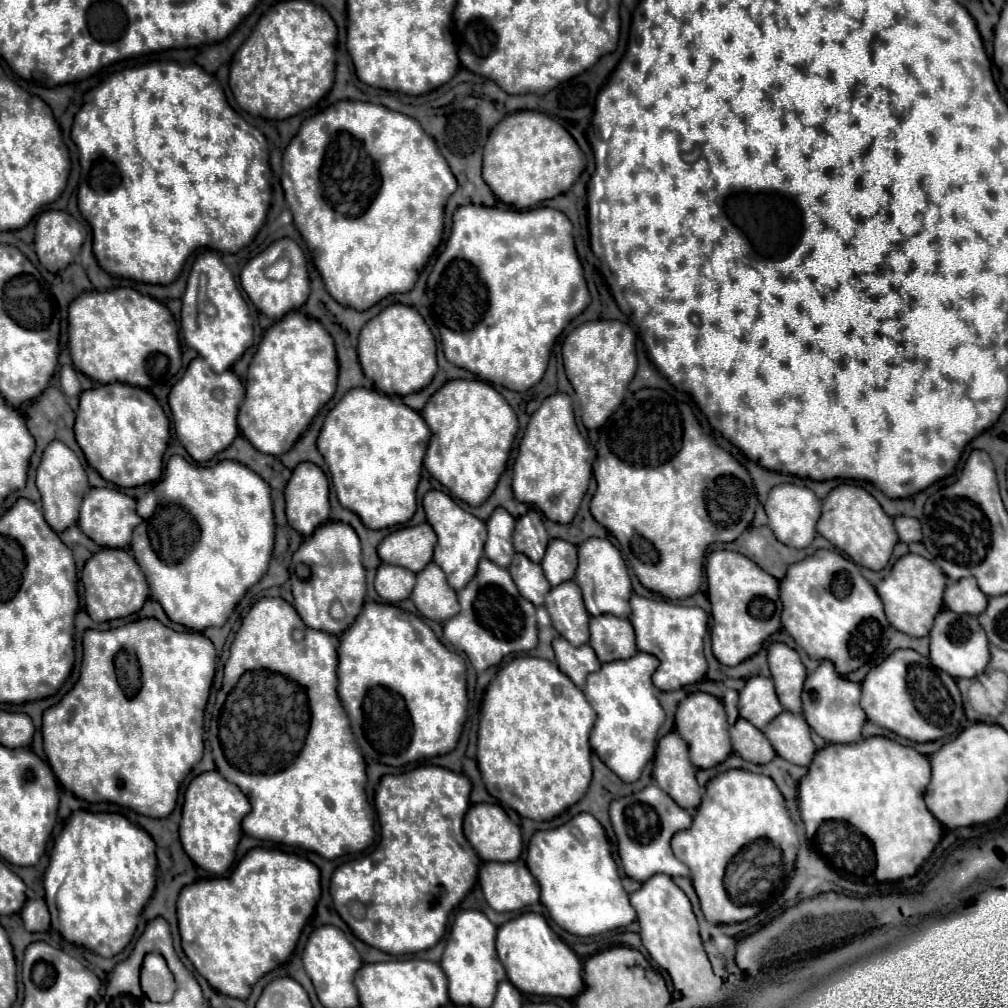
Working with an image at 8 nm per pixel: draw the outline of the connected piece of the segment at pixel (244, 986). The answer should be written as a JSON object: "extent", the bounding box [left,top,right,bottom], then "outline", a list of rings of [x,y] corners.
{"extent":[180,849,320,999],"outline":[[[252,849],[232,877],[196,881],[180,891],[182,949],[212,989],[246,999],[262,975],[292,955],[300,933],[315,915],[320,894],[320,871],[308,859],[276,849]]]}

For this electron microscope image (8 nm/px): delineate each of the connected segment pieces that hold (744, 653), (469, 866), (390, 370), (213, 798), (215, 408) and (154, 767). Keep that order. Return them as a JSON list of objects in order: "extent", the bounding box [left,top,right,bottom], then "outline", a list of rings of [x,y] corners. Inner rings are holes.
[{"extent":[706,551,782,665],"outline":[[[714,551],[706,559],[706,581],[714,619],[710,633],[714,657],[722,665],[738,665],[752,657],[766,637],[780,629],[782,603],[778,599],[778,579],[736,551]]]},{"extent":[330,765,480,955],"outline":[[[424,765],[400,775],[384,775],[376,789],[376,811],[380,821],[380,845],[372,855],[362,855],[340,865],[330,883],[334,909],[354,935],[390,955],[418,953],[434,947],[444,931],[450,911],[477,882],[480,859],[466,841],[463,820],[470,807],[470,779],[444,767]]]},{"extent":[358,305,436,395],"outline":[[[388,305],[380,315],[370,319],[358,337],[358,357],[364,375],[374,381],[384,395],[410,395],[424,389],[436,373],[436,341],[422,315],[408,305]]]},{"extent":[180,771,250,875],"outline":[[[218,771],[200,773],[194,777],[184,793],[182,821],[180,821],[180,841],[188,857],[208,873],[224,875],[236,855],[236,845],[242,837],[240,821],[250,811],[250,803],[244,793],[228,783]]]},{"extent":[168,357,244,461],"outline":[[[202,357],[190,361],[184,377],[170,389],[168,403],[174,417],[176,437],[194,461],[208,461],[234,441],[234,437],[238,435],[236,415],[242,399],[244,385],[234,371],[216,375]],[[216,389],[222,391],[222,397],[214,395]]]},{"extent":[42,619,216,817],"outline":[[[140,619],[128,625],[122,625],[118,629],[110,629],[110,631],[96,631],[96,629],[88,629],[84,633],[84,659],[82,659],[82,667],[80,667],[80,679],[78,683],[72,687],[72,691],[68,691],[60,703],[52,705],[50,709],[44,711],[44,719],[42,719],[42,735],[44,735],[44,753],[48,757],[48,763],[54,771],[54,775],[58,777],[60,785],[68,791],[72,791],[76,797],[86,799],[86,801],[108,801],[108,803],[116,803],[116,805],[124,805],[140,815],[148,815],[148,817],[168,817],[174,807],[176,807],[176,799],[178,799],[178,789],[180,783],[184,781],[184,777],[190,773],[190,769],[202,759],[204,753],[204,743],[202,743],[202,725],[204,725],[204,707],[210,695],[210,687],[212,687],[212,679],[216,673],[216,649],[212,645],[212,641],[208,637],[204,637],[202,633],[194,633],[194,631],[174,631],[166,625],[162,625],[158,619]],[[118,651],[126,651],[130,655],[128,663],[130,667],[134,667],[138,671],[138,691],[124,691],[120,681],[118,681],[118,673],[116,673],[116,665],[114,665],[114,657]]]}]

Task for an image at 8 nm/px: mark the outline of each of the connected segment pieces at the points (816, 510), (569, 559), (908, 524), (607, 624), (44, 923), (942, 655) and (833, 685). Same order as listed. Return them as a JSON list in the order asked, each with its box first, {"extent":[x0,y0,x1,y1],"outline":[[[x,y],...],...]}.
[{"extent":[764,483,820,549],"outline":[[[790,483],[772,487],[764,503],[764,511],[768,515],[768,527],[774,531],[780,543],[802,549],[802,547],[808,547],[816,537],[816,521],[820,517],[820,499],[808,487],[798,487]]]},{"extent":[540,539,576,587],"outline":[[[550,539],[540,565],[552,587],[570,581],[576,571],[576,545],[562,539]]]},{"extent":[894,517,922,543],"outline":[[[894,517],[894,527],[896,527],[900,541],[904,541],[904,543],[912,543],[912,541],[922,539],[920,521],[914,517]]]},{"extent":[590,615,636,663],"outline":[[[616,615],[590,617],[590,647],[596,651],[596,657],[600,659],[600,663],[610,663],[616,659],[630,659],[636,653],[632,623]]]},{"extent":[22,899,50,931],"outline":[[[30,899],[24,907],[22,907],[22,923],[26,927],[26,931],[46,931],[50,927],[50,913],[46,907],[44,899]]]},{"extent":[930,609,990,679],"outline":[[[942,609],[936,619],[934,627],[930,631],[930,659],[936,667],[952,675],[954,679],[958,677],[978,677],[984,673],[990,653],[988,653],[988,637],[984,635],[984,629],[980,627],[978,619],[972,615],[956,615],[954,611]]]},{"extent":[802,661,866,743],"outline":[[[822,661],[804,683],[802,709],[806,723],[826,741],[826,743],[858,743],[862,741],[862,725],[866,713],[860,707],[860,683],[840,677],[832,661]]]}]

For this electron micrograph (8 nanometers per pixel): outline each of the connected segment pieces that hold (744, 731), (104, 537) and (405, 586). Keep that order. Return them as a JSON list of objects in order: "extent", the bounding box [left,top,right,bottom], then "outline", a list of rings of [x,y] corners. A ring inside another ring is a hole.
[{"extent":[730,717,776,765],"outline":[[[742,717],[736,721],[734,727],[730,727],[730,739],[734,751],[750,763],[766,765],[776,757],[776,751],[768,743],[766,735]]]},{"extent":[78,489,142,549],"outline":[[[90,489],[88,495],[83,498],[80,506],[80,519],[78,527],[86,537],[90,537],[94,543],[102,547],[120,547],[128,549],[132,539],[132,529],[142,521],[136,511],[136,501],[116,489]]]},{"extent":[374,563,416,603],"outline":[[[384,563],[378,567],[374,587],[386,603],[400,603],[408,599],[414,585],[416,585],[416,575],[412,571]]]}]

